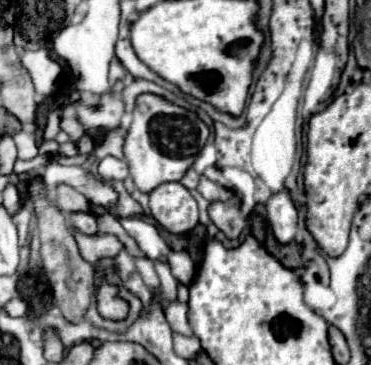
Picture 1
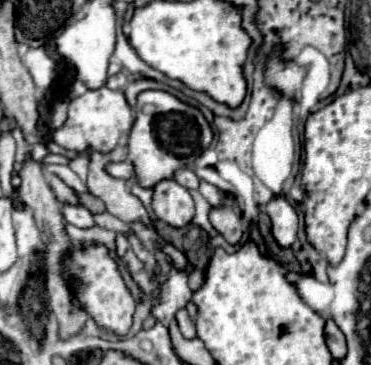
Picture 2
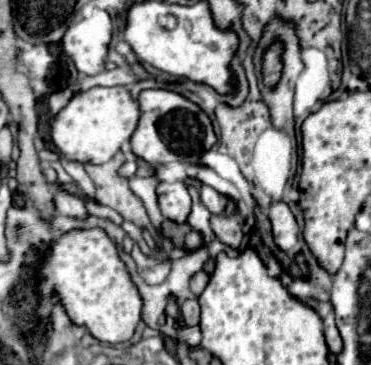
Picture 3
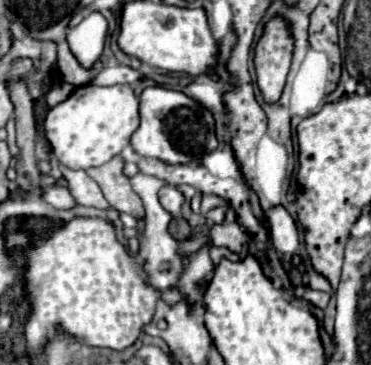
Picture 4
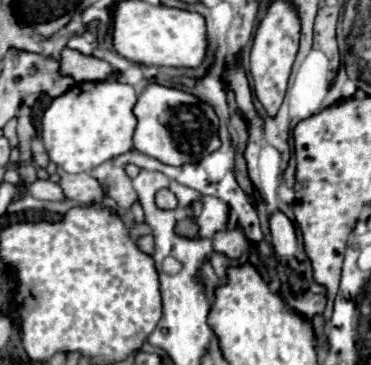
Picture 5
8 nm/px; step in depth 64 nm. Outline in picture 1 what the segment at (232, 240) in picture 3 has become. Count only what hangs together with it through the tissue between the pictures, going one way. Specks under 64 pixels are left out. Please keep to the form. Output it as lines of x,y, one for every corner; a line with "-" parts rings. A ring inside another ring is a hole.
222,200
210,202
208,214
210,214
210,220
212,220
230,240
238,238
240,232
244,230
244,226
246,226
246,218
240,214
240,208
238,208
238,206
228,206
228,204
222,202

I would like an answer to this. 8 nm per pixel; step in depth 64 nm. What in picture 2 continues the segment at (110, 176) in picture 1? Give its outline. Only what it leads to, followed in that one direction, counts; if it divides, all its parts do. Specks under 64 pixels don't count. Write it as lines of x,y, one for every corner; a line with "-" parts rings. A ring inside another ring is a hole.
108,162
108,164
104,166
104,170
106,170
110,176
122,178
122,180
128,180
128,178
132,176
132,172
134,172
134,168
132,168
130,162

